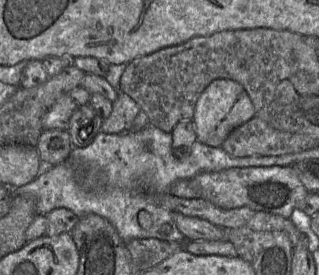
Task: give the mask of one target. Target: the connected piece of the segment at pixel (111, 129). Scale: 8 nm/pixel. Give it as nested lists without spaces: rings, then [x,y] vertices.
[[[119,92],[112,113],[102,121],[101,131],[107,134],[130,131],[140,111],[140,106],[129,95]]]

